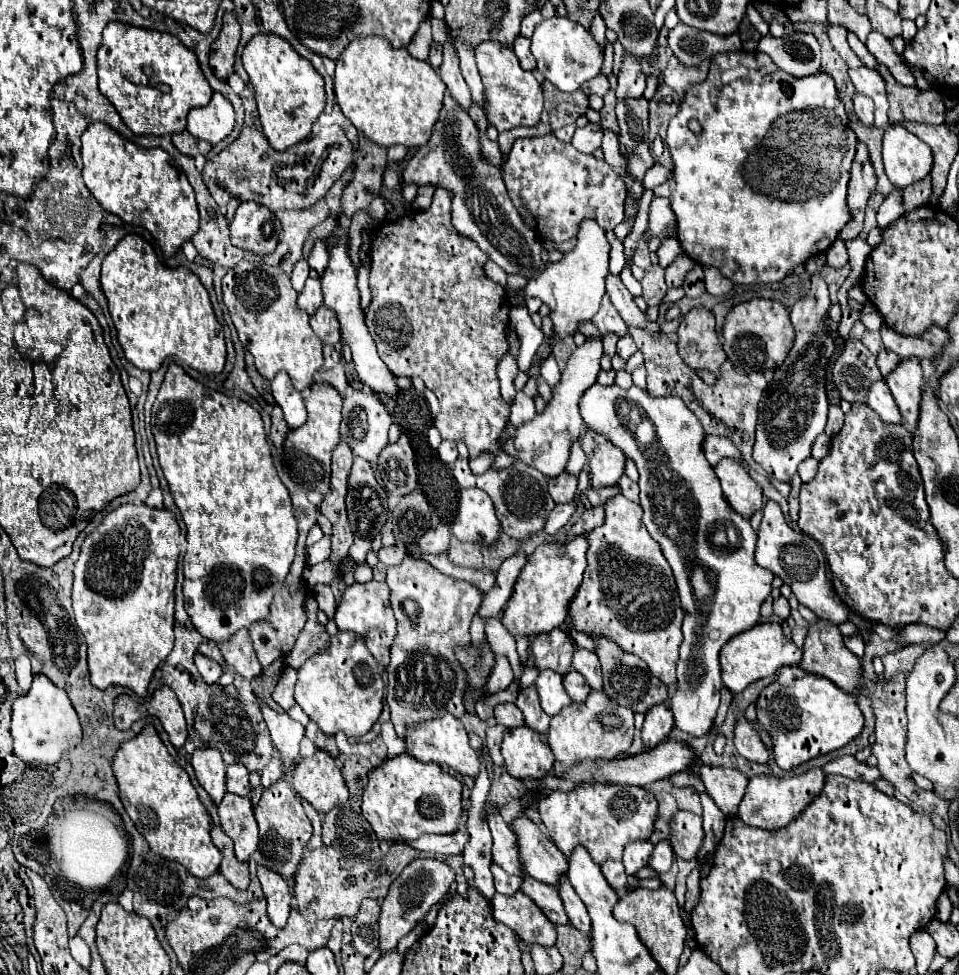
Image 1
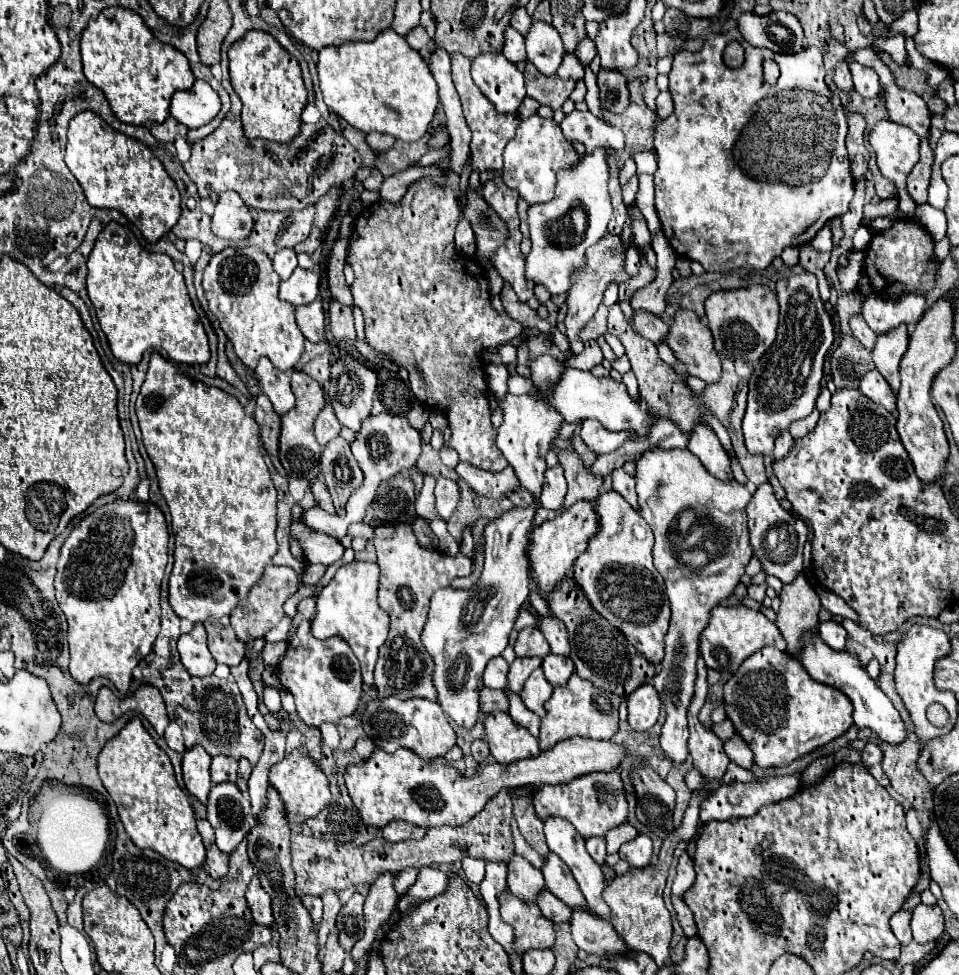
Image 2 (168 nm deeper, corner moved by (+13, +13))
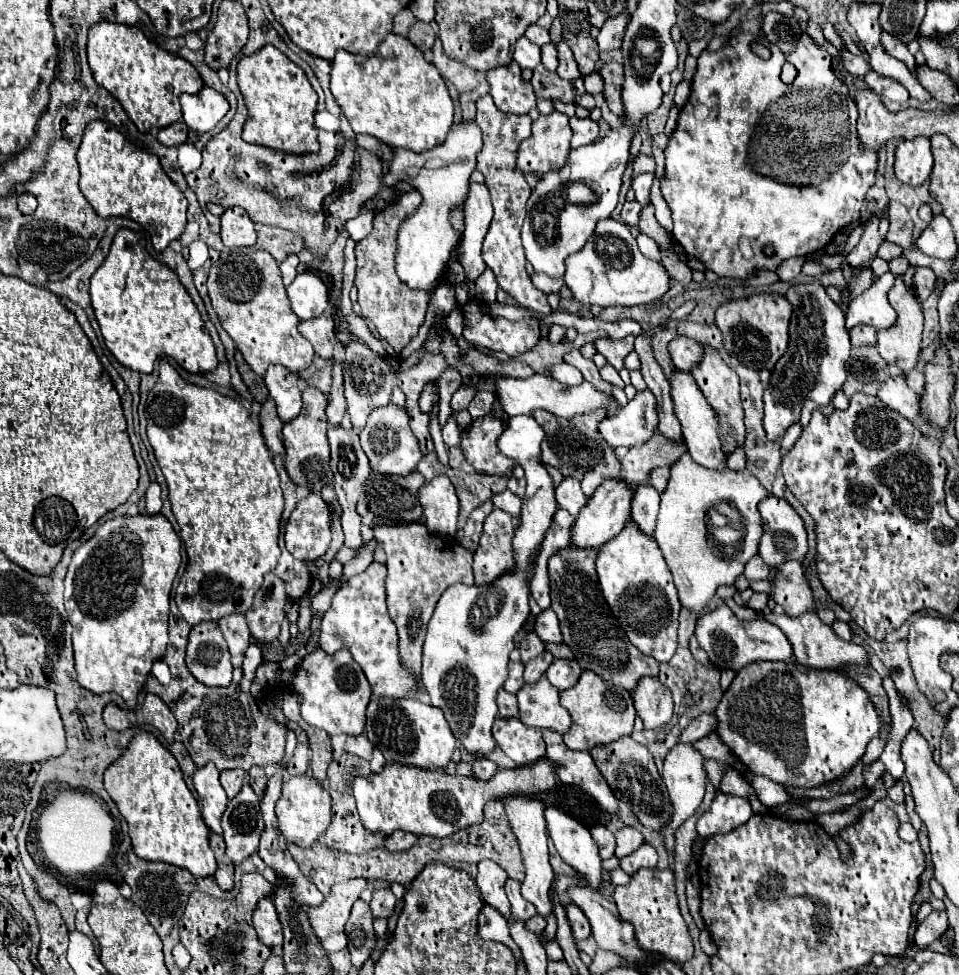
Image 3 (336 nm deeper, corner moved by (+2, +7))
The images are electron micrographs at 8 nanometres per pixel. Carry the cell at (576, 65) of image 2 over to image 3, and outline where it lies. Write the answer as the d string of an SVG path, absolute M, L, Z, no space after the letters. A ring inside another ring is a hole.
M559 42L559 66L557 66L557 74L565 80L575 80L581 76L577 64L575 64L575 58L573 58L573 52L571 48L567 46L567 42Z

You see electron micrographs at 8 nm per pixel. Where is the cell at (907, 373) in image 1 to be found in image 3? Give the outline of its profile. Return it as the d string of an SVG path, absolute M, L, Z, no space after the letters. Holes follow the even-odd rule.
M901 276L895 278L895 284L889 292L889 302L897 312L897 324L893 324L891 328L877 332L877 348L879 354L887 360L887 362L895 362L905 374L909 370L913 370L917 366L917 358L919 358L919 350L921 350L921 332L923 332L923 312L919 306L919 300L915 298L915 294L911 292L911 288L903 282Z

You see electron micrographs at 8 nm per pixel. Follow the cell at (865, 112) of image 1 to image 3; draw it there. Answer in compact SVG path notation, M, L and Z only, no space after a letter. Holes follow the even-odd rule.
M841 52L841 62L843 62L843 66L853 74L853 76L865 76L869 70L871 70L871 66L867 64L867 60L863 58L863 56L855 56L855 54L851 54L851 52Z

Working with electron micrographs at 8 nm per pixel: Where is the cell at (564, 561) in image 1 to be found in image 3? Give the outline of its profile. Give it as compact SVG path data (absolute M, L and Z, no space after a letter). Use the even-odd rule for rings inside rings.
M605 480L577 516L577 522L571 528L571 544L579 548L599 548L611 538L615 538L629 520L633 494L635 494L633 486L629 486L625 480Z

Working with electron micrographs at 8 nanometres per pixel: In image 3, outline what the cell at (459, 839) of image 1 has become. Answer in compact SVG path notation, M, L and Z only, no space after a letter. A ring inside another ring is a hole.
M397 830L397 832L393 832L391 836L385 838L385 848L391 850L391 852L395 852L395 850L405 850L405 848L411 848L411 846L415 844L415 840L417 840L415 834L407 834L407 832Z

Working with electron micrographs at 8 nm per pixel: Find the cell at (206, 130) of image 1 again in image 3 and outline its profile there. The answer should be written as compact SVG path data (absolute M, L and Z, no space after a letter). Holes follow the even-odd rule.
M203 86L203 90L197 94L183 94L181 108L183 120L191 130L211 132L227 114L229 102L221 92L213 90L211 86Z

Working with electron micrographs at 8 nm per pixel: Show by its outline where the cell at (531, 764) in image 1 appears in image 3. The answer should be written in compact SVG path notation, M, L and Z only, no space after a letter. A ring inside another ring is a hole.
M495 718L493 738L501 750L519 766L535 764L545 756L545 742L541 730L521 724L517 718Z

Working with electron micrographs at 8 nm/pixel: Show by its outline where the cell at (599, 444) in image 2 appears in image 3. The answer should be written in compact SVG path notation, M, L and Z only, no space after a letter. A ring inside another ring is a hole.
M651 390L637 392L635 398L621 408L615 416L607 416L599 424L601 436L613 446L641 446L645 444L659 424L657 402Z

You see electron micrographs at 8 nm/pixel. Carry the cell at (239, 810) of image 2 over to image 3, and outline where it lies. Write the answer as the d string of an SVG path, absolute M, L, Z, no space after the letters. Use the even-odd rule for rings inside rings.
M245 784L233 800L229 800L221 818L221 826L227 844L225 854L235 864L243 862L259 848L259 836L265 824L259 808L259 798L249 784Z

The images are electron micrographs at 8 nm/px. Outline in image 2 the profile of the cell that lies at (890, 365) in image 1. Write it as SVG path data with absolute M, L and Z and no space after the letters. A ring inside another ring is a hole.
M852 316L850 318L850 328L852 328L852 336L856 336L866 350L872 350L874 348L878 336L868 328L868 324L860 316Z

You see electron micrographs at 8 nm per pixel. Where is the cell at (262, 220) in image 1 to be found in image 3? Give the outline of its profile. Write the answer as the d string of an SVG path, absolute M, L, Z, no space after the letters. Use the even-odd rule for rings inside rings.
M239 206L227 208L221 216L221 240L227 248L237 246L253 246L257 240L255 224L247 216L247 212Z

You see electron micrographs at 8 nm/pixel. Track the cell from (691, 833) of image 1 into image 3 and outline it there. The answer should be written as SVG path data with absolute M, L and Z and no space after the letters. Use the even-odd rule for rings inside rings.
M621 736L619 740L613 740L613 744L599 744L591 748L589 754L603 778L607 780L607 784L611 786L611 790L615 792L617 800L625 802L643 826L659 830L671 818L671 804L667 800L663 778L655 768L651 752L643 744L635 742L631 736Z

